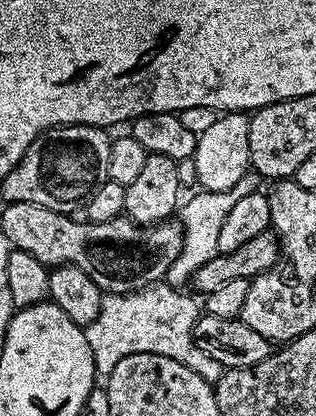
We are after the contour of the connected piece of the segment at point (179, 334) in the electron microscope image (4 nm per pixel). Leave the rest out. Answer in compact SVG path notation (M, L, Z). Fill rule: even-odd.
M245 178L241 182L237 182L237 186L233 186L228 192L205 192L202 190L196 191L194 194L196 196L191 196L185 203L182 205L183 208L183 217L181 217L181 223L183 225L183 245L181 246L181 254L177 254L177 258L173 258L173 264L169 266L169 270L167 271L167 275L165 277L166 281L159 281L157 283L151 283L149 286L143 288L140 291L137 292L129 292L125 295L113 295L111 293L106 293L101 302L101 310L99 311L99 314L97 314L97 318L94 319L94 322L91 323L87 329L84 329L84 332L86 334L86 341L89 342L89 348L91 351L93 351L93 360L94 360L94 366L96 373L99 373L100 375L106 376L107 374L111 373L113 370L113 367L117 366L118 362L121 362L121 359L125 357L129 357L131 354L135 353L151 353L151 354L161 354L162 357L169 357L173 358L177 362L181 362L182 364L187 365L188 368L193 370L195 373L201 374L201 378L205 378L206 381L211 383L211 385L214 385L217 381L221 379L221 377L224 374L224 367L221 362L217 362L215 358L210 358L209 354L205 354L203 350L200 350L196 346L195 340L192 338L192 332L193 332L193 326L196 324L196 322L199 320L201 315L201 306L199 303L199 306L195 299L197 299L194 295L187 295L187 294L181 294L179 291L175 290L175 288L179 288L182 286L182 284L186 285L188 282L191 281L193 278L193 274L197 274L197 270L201 270L201 266L205 266L205 262L209 262L209 258L213 258L214 256L219 255L219 251L217 250L217 237L221 234L221 226L225 223L225 214L229 214L229 210L233 210L233 206L235 203L237 203L237 198L241 198L245 194L249 194L250 192L256 191L257 184L254 184L253 181L251 181L251 178Z

